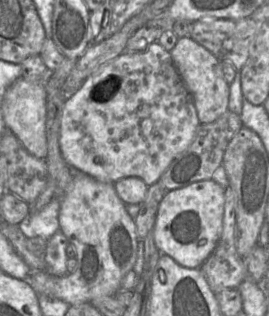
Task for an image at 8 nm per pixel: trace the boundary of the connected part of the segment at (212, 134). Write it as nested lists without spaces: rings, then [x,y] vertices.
[[[230,110],[213,122],[200,124],[192,143],[175,157],[158,182],[170,191],[197,181],[211,179],[215,170],[222,165],[229,142],[242,126],[241,116]]]

